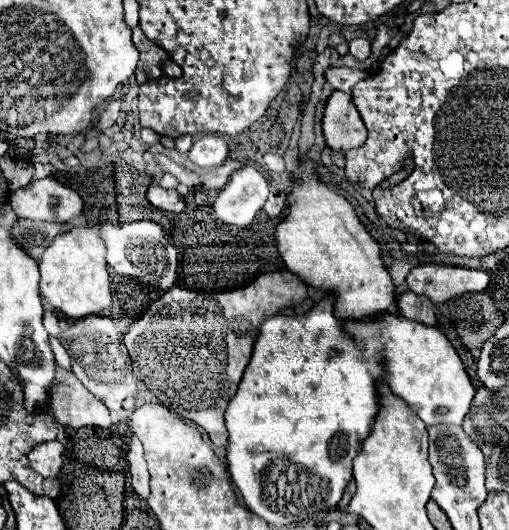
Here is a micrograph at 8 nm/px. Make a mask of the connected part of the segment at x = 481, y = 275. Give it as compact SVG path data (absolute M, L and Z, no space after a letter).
M427 263L411 269L407 285L419 295L427 295L433 303L445 303L453 297L473 291L485 291L491 277L479 269Z

